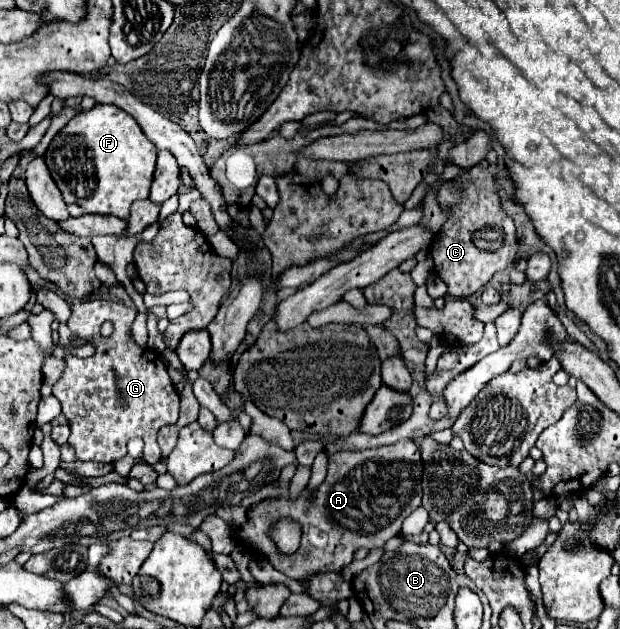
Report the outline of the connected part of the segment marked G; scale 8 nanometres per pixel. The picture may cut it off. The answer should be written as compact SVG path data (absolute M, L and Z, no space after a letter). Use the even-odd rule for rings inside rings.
M88 300L72 304L72 320L68 328L96 346L92 358L76 358L68 348L64 376L54 384L54 396L62 404L62 414L70 422L68 444L74 448L78 460L92 462L116 462L126 456L126 444L130 438L140 436L144 440L144 458L148 464L156 464L162 458L156 442L158 430L166 424L176 424L180 410L180 396L166 372L166 364L158 352L136 346L130 336L130 326L136 318L136 310L122 302ZM104 322L114 326L108 338L100 336Z

